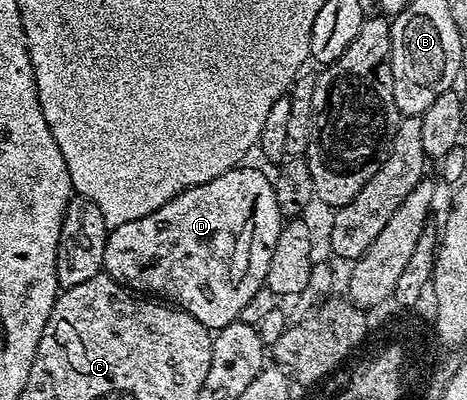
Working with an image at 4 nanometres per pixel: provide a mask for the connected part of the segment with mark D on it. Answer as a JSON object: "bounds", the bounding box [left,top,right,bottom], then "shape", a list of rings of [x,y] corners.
{"bounds":[104,166,284,329],"shape":[[[246,166],[233,167],[212,181],[189,187],[150,215],[113,228],[104,245],[105,274],[135,293],[149,293],[181,307],[211,329],[235,322],[252,293],[259,291],[266,282],[268,261],[272,261],[272,249],[276,249],[284,222],[276,205],[271,176]]]}

